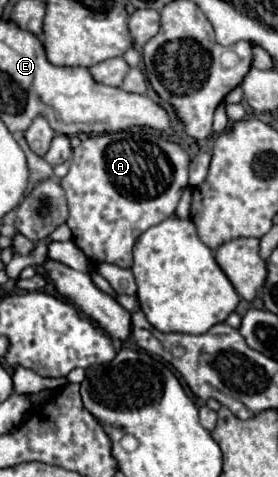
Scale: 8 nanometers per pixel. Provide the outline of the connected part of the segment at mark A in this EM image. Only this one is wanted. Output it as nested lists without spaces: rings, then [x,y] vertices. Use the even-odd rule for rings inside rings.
[[[123,130],[123,132],[113,132],[113,134],[99,134],[99,136],[89,136],[85,138],[75,150],[73,150],[73,160],[71,160],[71,168],[67,172],[67,176],[61,180],[61,186],[65,190],[67,196],[67,204],[69,204],[69,218],[67,218],[67,226],[73,232],[73,242],[85,252],[85,256],[95,262],[95,264],[117,264],[121,268],[129,268],[133,264],[133,244],[137,242],[137,238],[141,236],[141,232],[145,232],[147,228],[159,224],[161,220],[165,220],[165,216],[173,216],[175,208],[177,208],[177,200],[181,198],[181,192],[187,188],[187,170],[189,170],[189,156],[181,150],[179,144],[173,144],[153,132],[145,132],[145,130]]]

